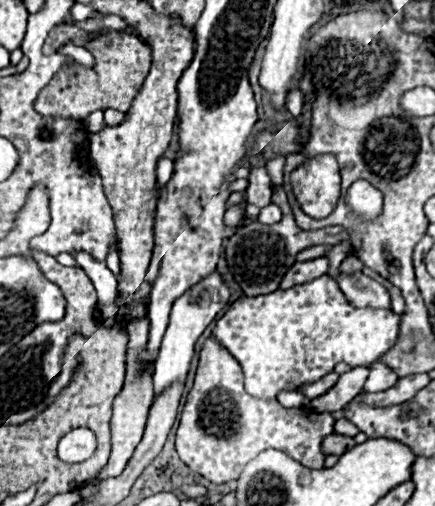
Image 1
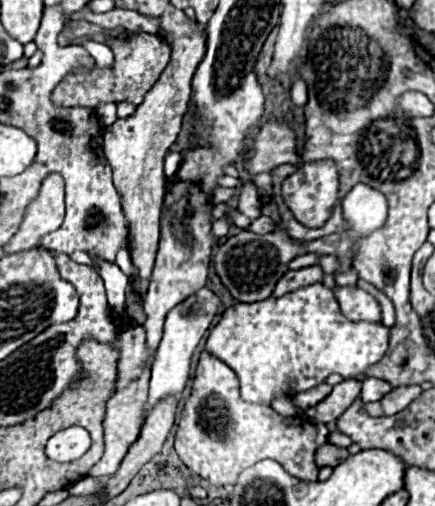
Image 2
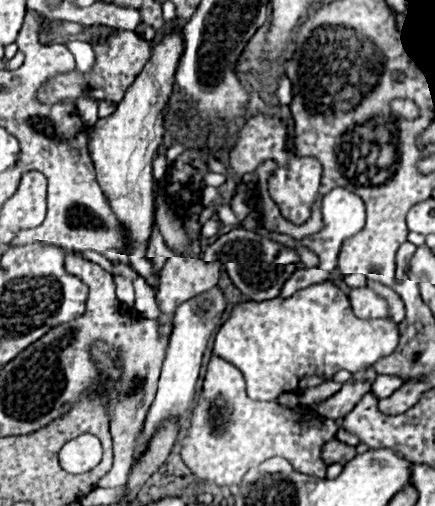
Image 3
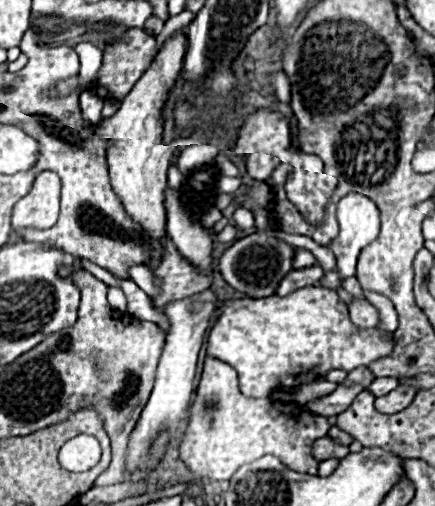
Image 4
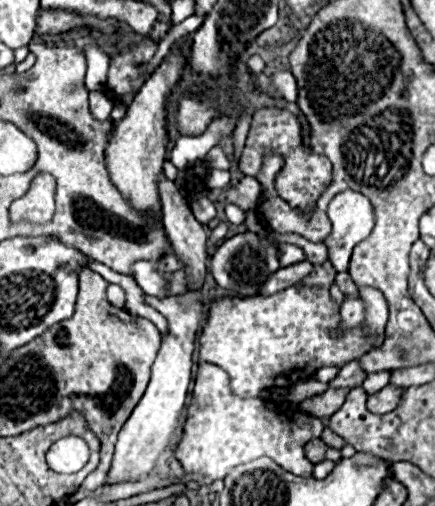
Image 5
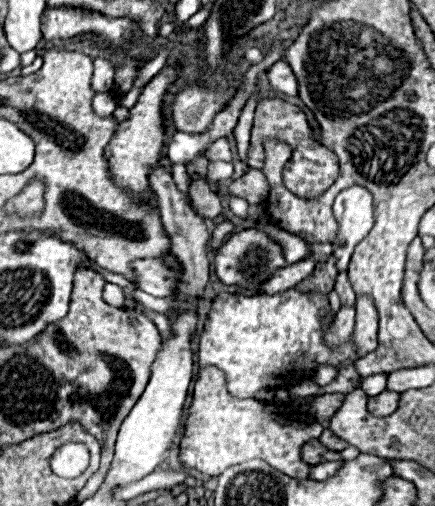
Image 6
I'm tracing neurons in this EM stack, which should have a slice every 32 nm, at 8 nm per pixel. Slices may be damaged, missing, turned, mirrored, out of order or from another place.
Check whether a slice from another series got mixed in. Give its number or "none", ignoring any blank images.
none

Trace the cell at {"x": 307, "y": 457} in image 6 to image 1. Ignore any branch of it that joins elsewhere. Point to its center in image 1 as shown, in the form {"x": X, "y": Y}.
{"x": 333, "y": 445}

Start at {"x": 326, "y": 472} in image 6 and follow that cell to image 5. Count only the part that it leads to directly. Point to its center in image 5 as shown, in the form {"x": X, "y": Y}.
{"x": 320, "y": 471}

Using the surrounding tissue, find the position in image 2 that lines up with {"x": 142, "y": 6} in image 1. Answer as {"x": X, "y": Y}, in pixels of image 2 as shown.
{"x": 159, "y": 4}

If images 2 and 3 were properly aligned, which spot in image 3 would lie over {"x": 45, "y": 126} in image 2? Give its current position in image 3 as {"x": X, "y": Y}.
{"x": 25, "y": 126}

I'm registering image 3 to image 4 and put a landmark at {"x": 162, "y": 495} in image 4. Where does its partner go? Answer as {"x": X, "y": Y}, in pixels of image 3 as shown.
{"x": 166, "y": 497}

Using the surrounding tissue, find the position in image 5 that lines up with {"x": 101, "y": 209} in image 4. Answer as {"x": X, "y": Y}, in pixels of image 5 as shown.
{"x": 99, "y": 205}

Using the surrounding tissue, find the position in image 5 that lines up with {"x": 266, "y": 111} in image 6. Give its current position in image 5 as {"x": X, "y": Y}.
{"x": 263, "y": 117}

